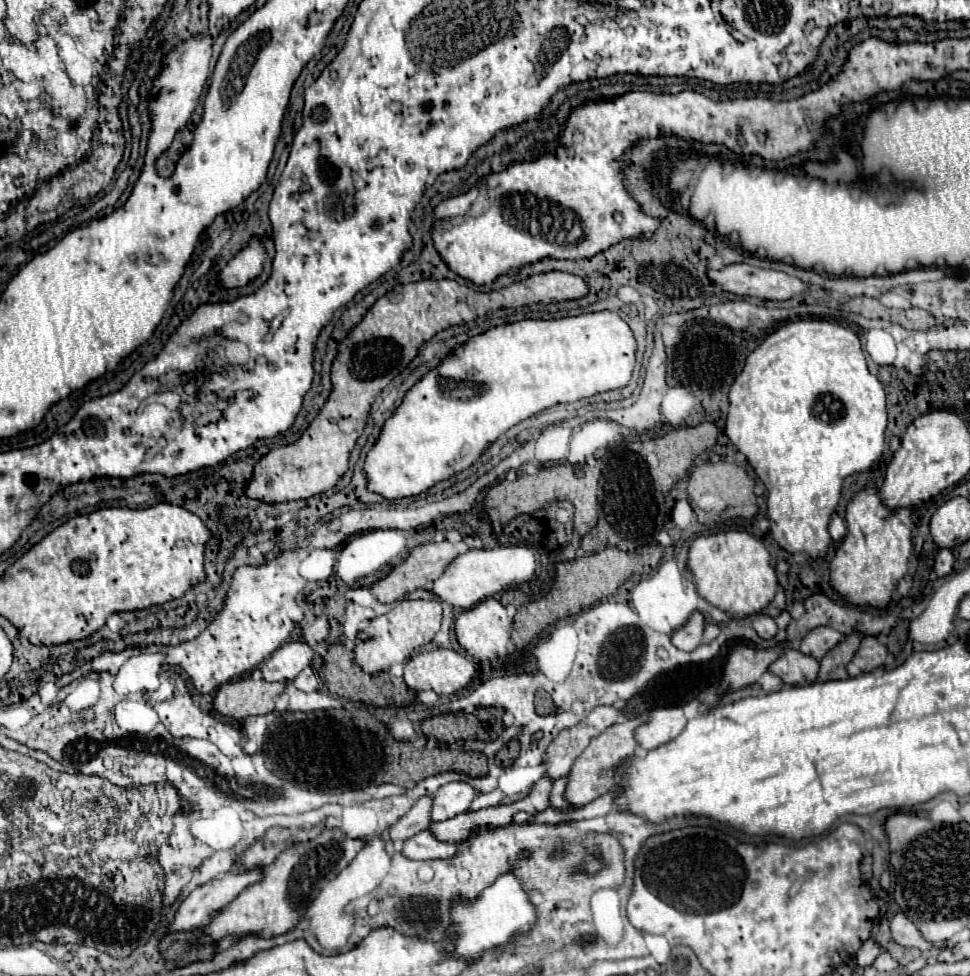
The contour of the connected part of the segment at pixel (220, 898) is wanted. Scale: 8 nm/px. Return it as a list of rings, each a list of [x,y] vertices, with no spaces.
[[[260,867],[248,871],[248,873],[238,873],[230,871],[212,885],[202,885],[196,887],[176,909],[174,921],[168,927],[168,933],[174,931],[192,931],[200,925],[206,925],[210,915],[214,911],[220,911],[226,907],[244,887],[256,883],[262,879]]]

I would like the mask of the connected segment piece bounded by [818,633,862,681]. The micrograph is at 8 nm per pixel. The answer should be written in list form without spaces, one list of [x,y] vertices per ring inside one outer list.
[[[858,633],[848,635],[842,643],[838,643],[832,651],[826,653],[826,657],[820,661],[820,673],[818,681],[832,681],[832,679],[846,679],[846,665],[854,657],[862,637]]]

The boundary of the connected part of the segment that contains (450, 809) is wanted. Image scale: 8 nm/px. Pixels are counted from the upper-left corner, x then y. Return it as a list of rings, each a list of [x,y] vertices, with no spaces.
[[[462,781],[448,783],[432,797],[432,821],[446,821],[464,813],[478,793]]]

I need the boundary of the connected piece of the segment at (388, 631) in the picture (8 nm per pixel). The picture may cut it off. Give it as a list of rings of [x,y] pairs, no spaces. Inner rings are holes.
[[[412,599],[398,601],[398,605],[390,613],[372,619],[370,627],[358,633],[354,649],[356,663],[370,675],[388,671],[392,665],[404,665],[408,663],[414,651],[418,651],[422,645],[434,639],[434,635],[440,629],[440,621],[442,605],[438,601],[412,601]]]

